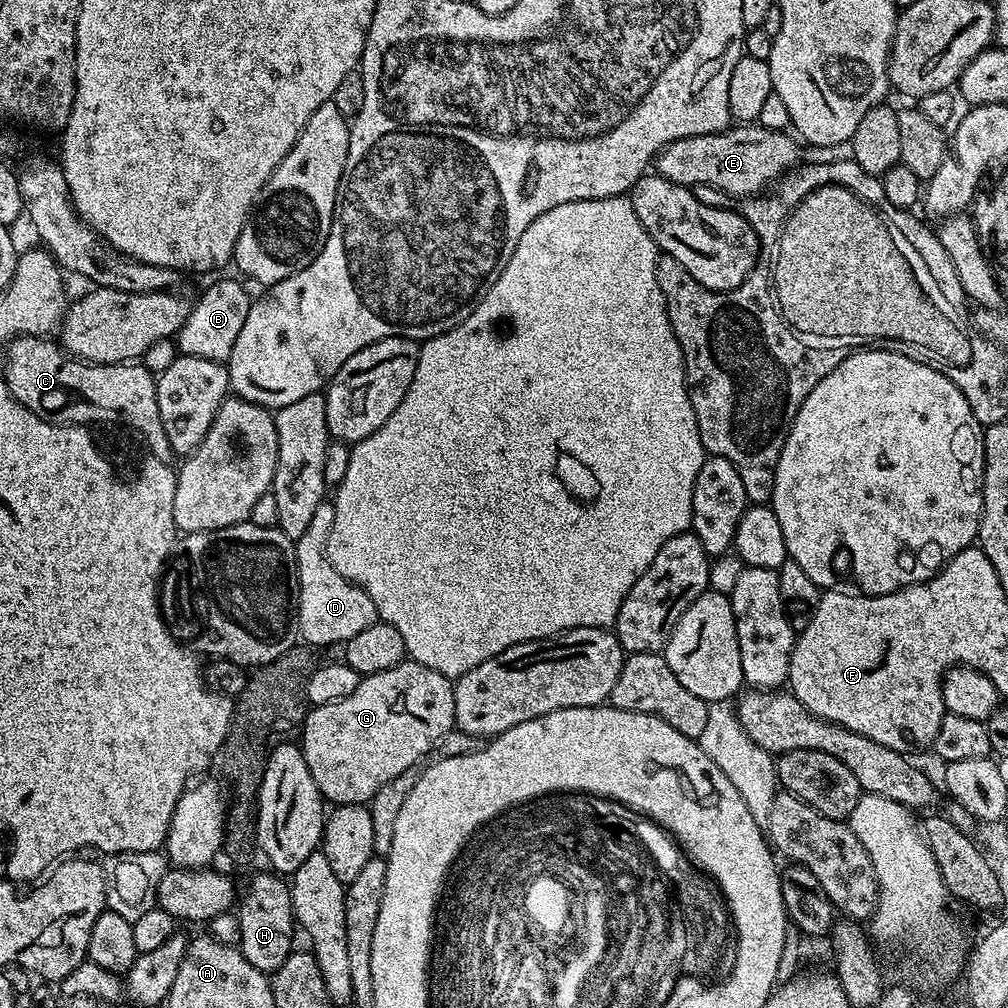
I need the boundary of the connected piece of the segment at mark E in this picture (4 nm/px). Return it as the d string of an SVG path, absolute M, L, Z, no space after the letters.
M732 126L722 132L678 138L656 153L654 172L655 175L666 178L675 184L681 184L684 188L695 189L696 185L705 184L714 186L719 192L725 192L730 198L752 198L763 193L760 191L767 184L774 183L773 185L775 185L785 173L797 167L796 159L800 156L801 145L791 135L789 135L790 137L788 135L787 131L775 132L759 126Z

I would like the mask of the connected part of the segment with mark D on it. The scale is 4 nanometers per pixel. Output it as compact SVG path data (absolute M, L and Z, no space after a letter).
M325 502L314 510L310 527L302 533L302 538L294 541L296 546L296 569L300 583L300 605L298 622L299 639L305 645L337 644L343 645L354 634L366 630L366 626L378 623L376 607L364 588L347 580L338 570L334 570L328 559L328 539L334 526L334 503Z

